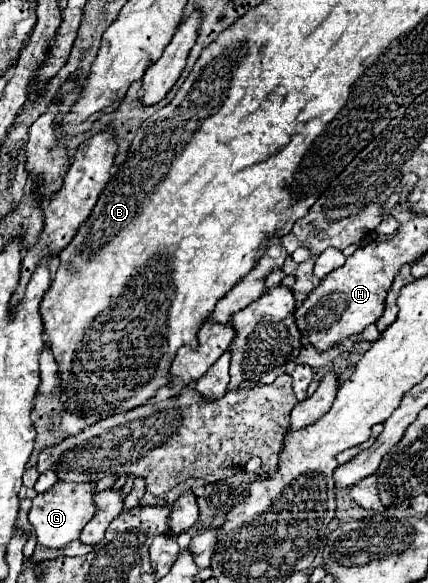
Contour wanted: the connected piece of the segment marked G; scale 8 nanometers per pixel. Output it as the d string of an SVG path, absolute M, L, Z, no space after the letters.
M55 482L47 492L37 494L33 498L33 506L29 512L29 522L35 528L37 544L47 548L63 548L71 540L77 540L85 524L95 516L95 482Z

